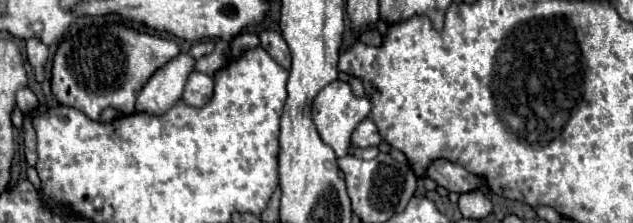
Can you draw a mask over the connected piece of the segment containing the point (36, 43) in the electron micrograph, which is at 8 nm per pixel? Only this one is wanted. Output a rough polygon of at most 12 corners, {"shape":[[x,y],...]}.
{"shape":[[39,38],[27,40],[29,60],[37,82],[45,78],[47,46]]}

